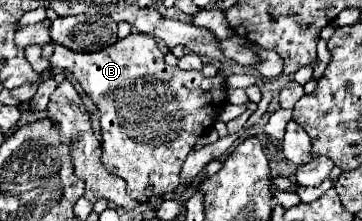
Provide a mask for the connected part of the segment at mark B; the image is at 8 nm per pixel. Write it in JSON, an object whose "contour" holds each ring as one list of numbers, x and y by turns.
{"contour":[[131,33,97,53,75,53,63,45,55,45,51,67,73,73,97,105,103,135,103,165,111,175,125,179,127,193,139,201,147,201,147,191,165,195,179,185,185,157,197,139,209,133,227,101,225,71,207,79,201,71,171,67,165,63,155,39,143,33]]}

